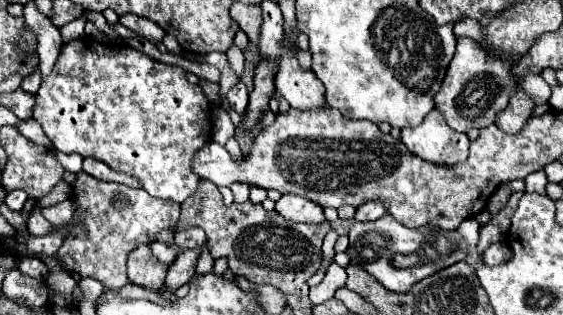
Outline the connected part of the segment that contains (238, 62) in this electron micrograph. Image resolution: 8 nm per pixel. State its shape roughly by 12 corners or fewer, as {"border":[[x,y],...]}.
{"border":[[236,45],[226,51],[228,65],[242,75],[244,55]]}

